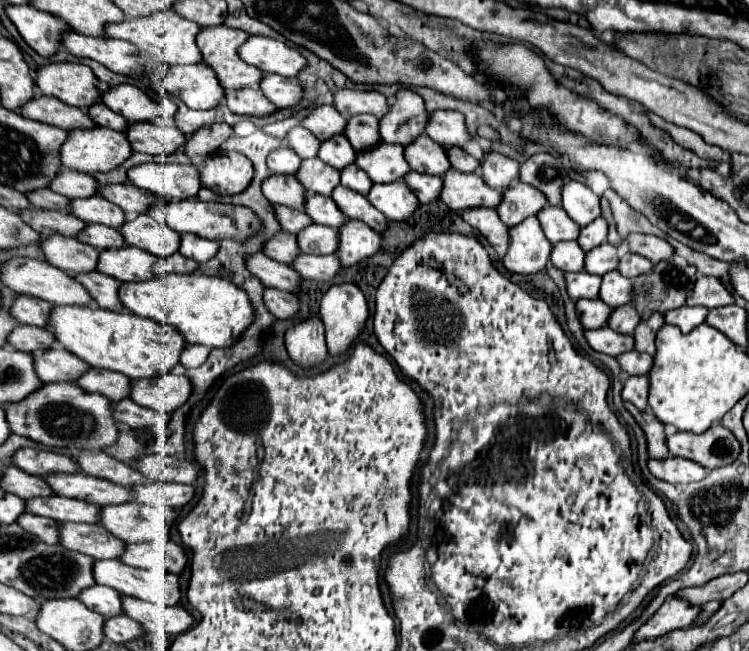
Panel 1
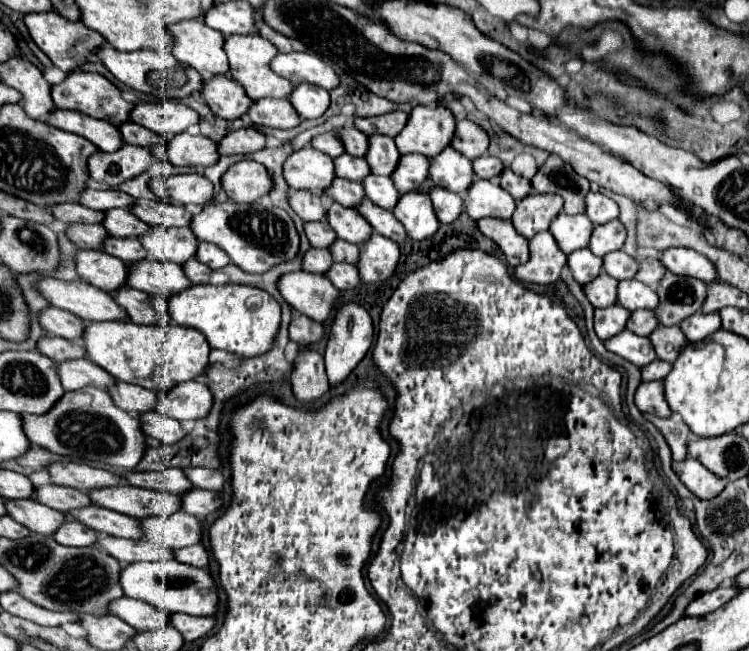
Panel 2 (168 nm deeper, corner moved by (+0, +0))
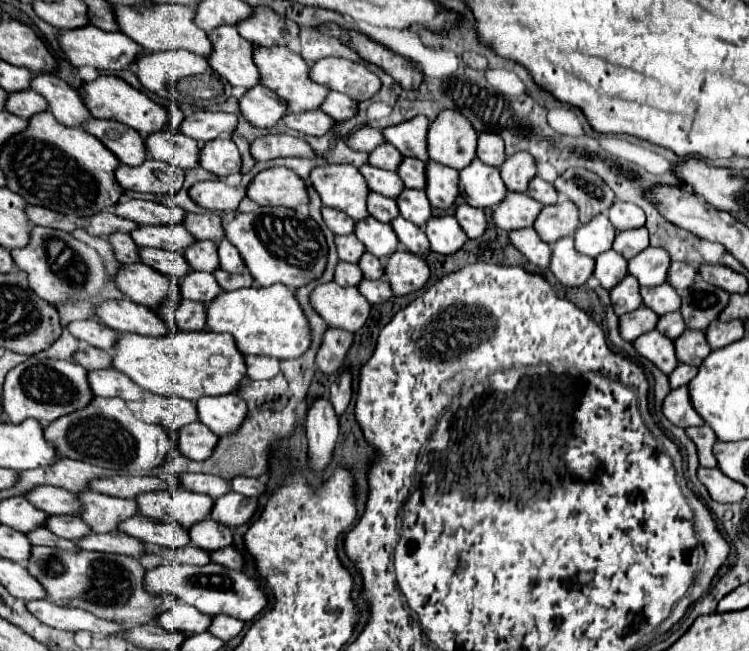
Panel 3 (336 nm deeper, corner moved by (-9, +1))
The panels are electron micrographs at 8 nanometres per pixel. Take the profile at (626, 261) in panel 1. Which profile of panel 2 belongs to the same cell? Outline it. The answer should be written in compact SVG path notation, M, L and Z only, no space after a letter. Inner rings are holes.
M644 259L640 263L640 271L636 273L636 279L650 285L650 287L656 287L656 283L666 275L666 267L658 261L658 259Z

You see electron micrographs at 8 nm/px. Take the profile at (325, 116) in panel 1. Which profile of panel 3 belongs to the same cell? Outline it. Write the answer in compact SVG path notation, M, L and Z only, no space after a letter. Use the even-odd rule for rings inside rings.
M389 142L379 144L373 152L369 152L369 164L383 170L397 170L397 162L401 162L401 154L389 146Z

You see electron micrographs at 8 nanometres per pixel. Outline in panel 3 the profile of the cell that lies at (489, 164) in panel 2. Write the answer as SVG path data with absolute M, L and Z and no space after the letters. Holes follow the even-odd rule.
M517 152L509 158L505 158L499 172L501 172L501 178L503 178L503 182L509 190L525 192L525 186L527 186L529 178L535 176L535 162L529 154Z

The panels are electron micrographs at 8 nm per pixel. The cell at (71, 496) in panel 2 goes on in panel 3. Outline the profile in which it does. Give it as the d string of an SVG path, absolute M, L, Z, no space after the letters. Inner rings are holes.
M83 490L77 494L81 504L81 520L91 528L91 532L111 532L117 530L117 524L137 512L133 500L123 500L107 496L93 490Z

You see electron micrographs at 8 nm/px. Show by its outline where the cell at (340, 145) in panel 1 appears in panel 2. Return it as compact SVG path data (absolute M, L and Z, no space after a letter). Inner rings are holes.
M348 153L336 157L334 165L336 165L336 175L340 175L342 179L350 179L350 181L362 181L370 173L366 159L354 157L354 155L348 155Z

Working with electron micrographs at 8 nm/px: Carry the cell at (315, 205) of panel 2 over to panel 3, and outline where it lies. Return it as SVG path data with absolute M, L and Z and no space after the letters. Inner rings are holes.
M323 206L321 216L333 234L351 234L353 232L355 222L347 214L341 214L341 210L333 210L329 206Z

